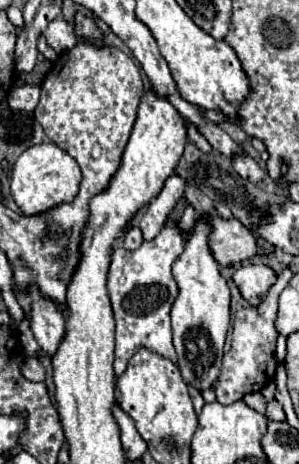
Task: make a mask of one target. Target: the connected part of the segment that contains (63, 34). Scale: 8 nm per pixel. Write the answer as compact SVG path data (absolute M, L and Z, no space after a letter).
M55 18L47 30L43 32L45 38L47 38L47 44L57 52L57 54L63 54L67 50L71 50L77 42L79 42L79 36L75 34L75 28L71 22L65 22L63 18Z

